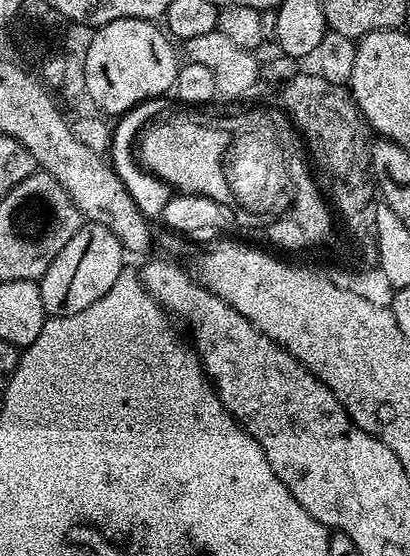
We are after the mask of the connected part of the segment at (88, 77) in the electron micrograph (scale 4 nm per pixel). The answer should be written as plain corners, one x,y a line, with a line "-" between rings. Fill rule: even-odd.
121,18
117,22
109,22
103,28
94,29
84,62
86,99
91,99
100,108
96,108
100,113
118,118
141,102
166,97
175,87
181,63
180,57
175,57
174,46
172,37
158,23
150,20

